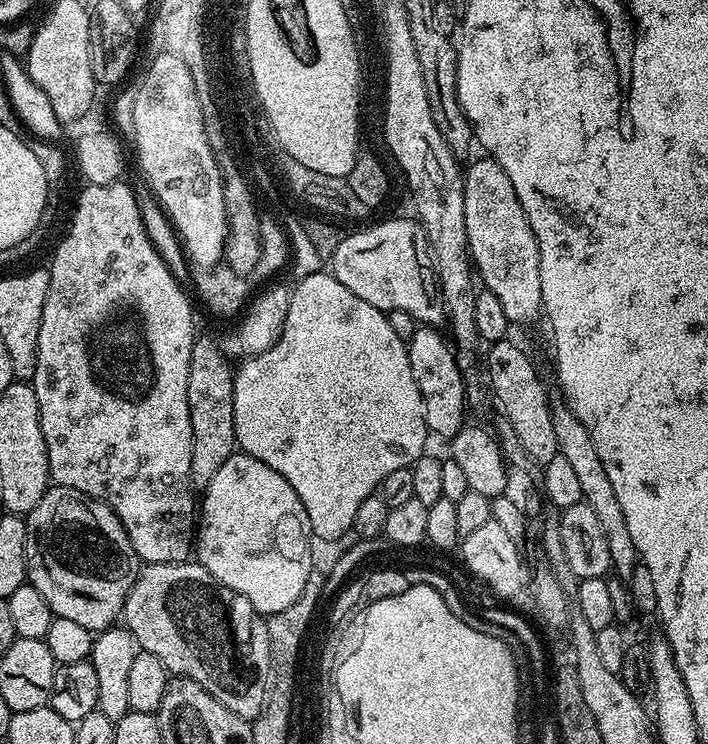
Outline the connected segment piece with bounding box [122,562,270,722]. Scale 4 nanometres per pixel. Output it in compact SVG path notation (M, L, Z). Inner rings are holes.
M199 562L144 564L124 603L122 624L131 632L137 645L143 651L155 654L162 661L162 666L166 666L173 677L186 676L198 682L198 686L202 686L202 690L218 698L218 702L222 702L226 710L251 722L264 709L270 684L269 681L267 684L264 680L255 680L252 677L266 672L263 662L252 664L247 658L236 660L236 640L232 637L231 626L228 625L228 611L231 610L232 604L228 600L215 600L212 597L218 595L219 592L222 592L222 585Z

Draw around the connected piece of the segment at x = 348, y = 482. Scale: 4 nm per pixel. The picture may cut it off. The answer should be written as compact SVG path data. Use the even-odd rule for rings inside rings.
M323 270L300 276L298 282L292 289L289 314L286 316L285 328L278 338L277 344L264 354L257 357L245 359L234 372L232 385L234 386L234 434L241 453L252 455L259 462L264 462L270 466L271 470L278 470L290 486L294 486L294 494L306 506L306 518L310 518L312 535L321 538L337 540L338 537L352 532L354 514L358 514L358 506L366 502L379 489L385 478L394 474L394 470L411 468L412 463L422 455L420 444L430 440L430 433L426 426L426 410L420 402L420 391L418 382L414 382L414 374L410 370L410 358L408 357L408 346L405 340L398 338L394 334L387 315L380 309L370 306L370 302L365 302L358 298L358 294L353 294L351 290L346 290L342 282L338 282L331 271Z

